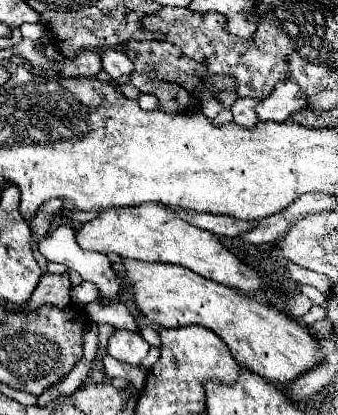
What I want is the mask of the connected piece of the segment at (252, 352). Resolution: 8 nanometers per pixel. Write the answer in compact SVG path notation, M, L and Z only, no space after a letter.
M122 258L124 268L126 268L126 284L132 288L132 296L134 302L138 306L138 310L158 328L180 328L180 326L190 326L190 324L200 324L206 326L210 330L214 330L230 348L232 356L236 358L236 362L242 366L246 364L246 368L250 368L252 372L266 376L266 380L274 380L274 382L292 382L294 378L298 378L302 372L310 370L312 366L318 364L318 360L322 358L316 340L306 332L304 326L300 326L294 320L288 320L282 312L278 312L274 306L268 304L260 304L258 300L238 292L236 288L212 282L204 276L194 274L192 270L184 268L184 266L174 266L174 264L154 264L154 262L138 262L138 260L130 260L130 258Z

